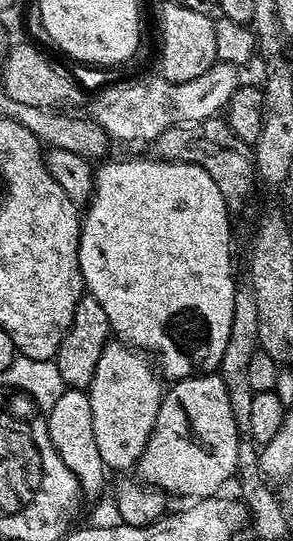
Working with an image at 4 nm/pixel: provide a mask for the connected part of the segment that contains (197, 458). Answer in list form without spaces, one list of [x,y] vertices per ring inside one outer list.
[[[198,372],[190,378],[179,378],[173,386],[164,391],[159,404],[159,416],[155,416],[155,428],[147,440],[147,448],[143,448],[141,458],[135,470],[140,481],[146,486],[155,486],[164,490],[166,495],[179,494],[185,500],[212,498],[220,495],[225,485],[230,484],[236,475],[241,435],[237,431],[238,424],[235,412],[231,408],[231,396],[227,392],[227,384],[217,372]]]

